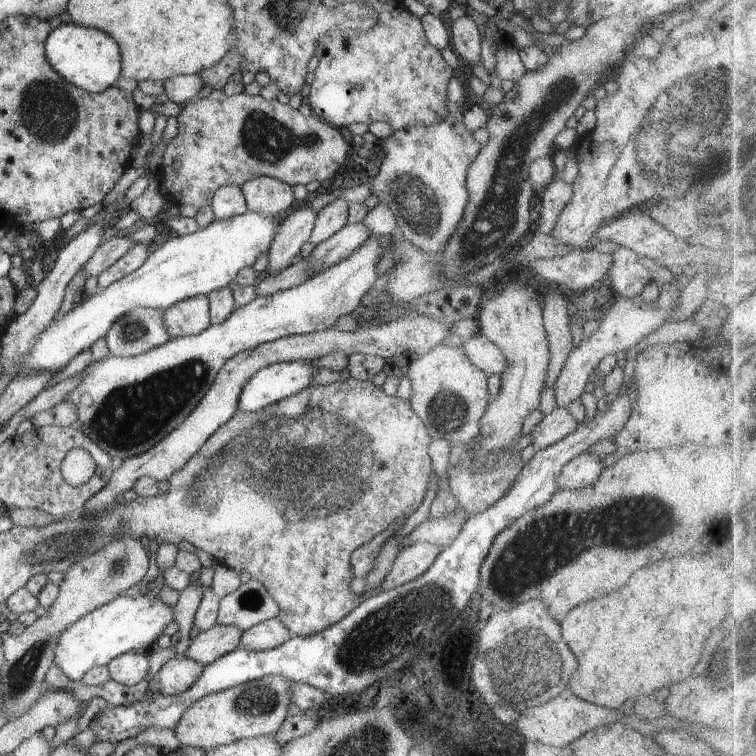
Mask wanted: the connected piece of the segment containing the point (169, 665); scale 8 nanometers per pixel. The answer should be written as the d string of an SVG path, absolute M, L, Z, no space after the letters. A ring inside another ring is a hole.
M174 657L168 659L156 673L157 693L176 696L188 690L200 678L204 665L188 657Z

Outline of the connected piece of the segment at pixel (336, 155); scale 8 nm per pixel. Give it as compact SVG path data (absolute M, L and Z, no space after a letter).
M223 89L213 90L208 96L191 100L176 118L178 122L178 133L166 145L161 163L164 172L162 174L162 178L164 179L161 181L161 186L165 189L167 202L173 203L174 205L192 204L192 206L196 206L198 209L207 207L211 203L212 197L218 188L226 185L238 185L241 187L246 181L262 175L275 178L290 186L296 184L306 185L308 182L312 182L312 180L316 180L316 182L321 182L322 184L334 182L334 178L337 178L337 172L344 166L344 160L346 160L346 155L348 154L349 142L347 140L347 134L344 131L334 128L331 124L326 123L314 114L309 116L302 115L298 110L292 109L288 104L281 104L276 99L266 100L262 98L262 95L250 95L249 93L243 92L237 95L227 96Z

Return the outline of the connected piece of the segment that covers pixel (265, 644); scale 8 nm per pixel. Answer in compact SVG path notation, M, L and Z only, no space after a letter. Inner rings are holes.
M270 619L246 629L242 633L240 646L251 651L267 651L284 644L292 636L281 620Z

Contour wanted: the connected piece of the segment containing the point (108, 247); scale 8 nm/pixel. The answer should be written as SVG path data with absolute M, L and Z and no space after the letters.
M129 236L114 237L105 244L98 245L96 252L92 254L90 260L83 266L87 278L90 275L98 276L107 268L110 268L119 258L122 258L136 244L135 240Z

